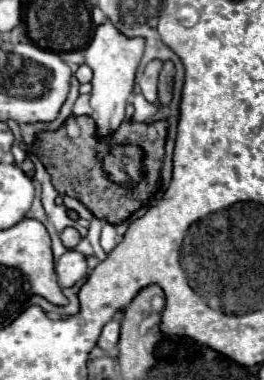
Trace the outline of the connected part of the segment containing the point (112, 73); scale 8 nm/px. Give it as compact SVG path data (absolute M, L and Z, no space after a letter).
M105 19L93 35L91 45L85 51L85 63L93 69L93 79L91 79L91 107L93 107L93 117L99 127L99 135L109 135L115 131L121 121L125 119L125 107L127 101L133 93L135 87L135 73L141 61L145 49L145 39L143 37L127 37L123 35L109 19Z

